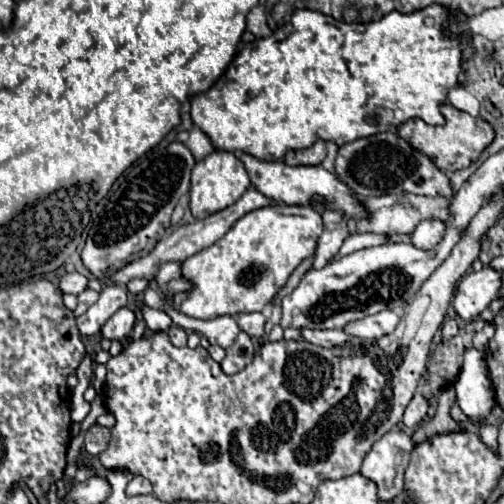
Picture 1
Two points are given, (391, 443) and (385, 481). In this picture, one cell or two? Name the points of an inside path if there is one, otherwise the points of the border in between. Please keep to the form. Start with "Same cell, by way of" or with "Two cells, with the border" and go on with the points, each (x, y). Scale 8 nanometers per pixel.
Same cell, by way of (382, 463)

